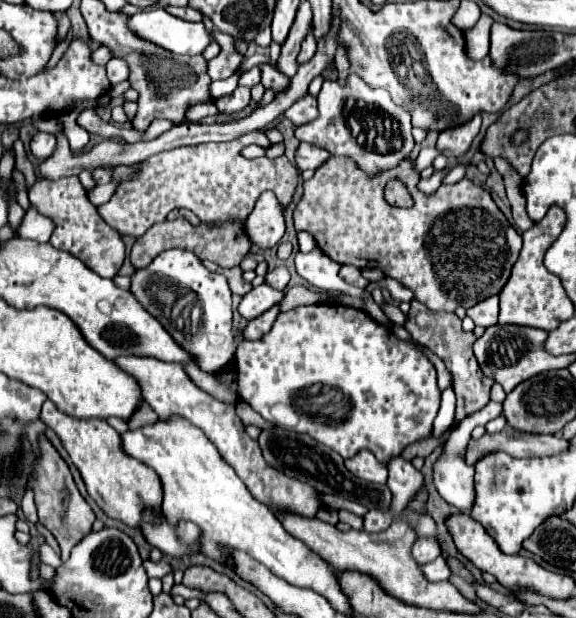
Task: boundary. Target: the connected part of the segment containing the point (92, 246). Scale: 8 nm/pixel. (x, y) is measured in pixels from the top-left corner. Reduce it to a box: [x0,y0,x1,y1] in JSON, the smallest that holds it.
[29,177,125,279]

